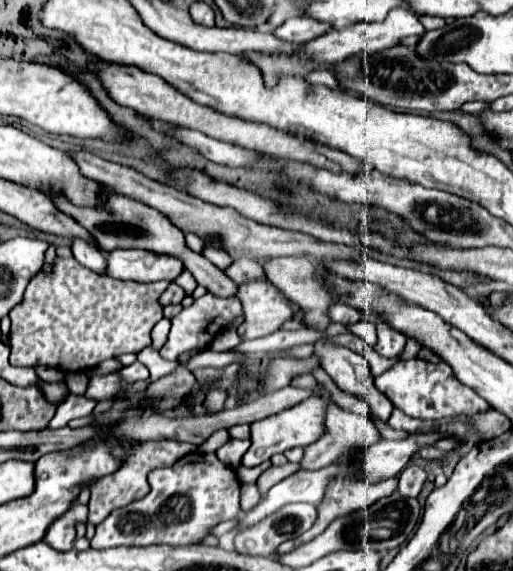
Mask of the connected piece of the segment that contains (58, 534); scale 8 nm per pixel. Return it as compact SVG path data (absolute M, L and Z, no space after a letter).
M76 502L74 508L70 508L66 514L56 518L48 526L48 530L44 534L44 542L56 550L70 550L74 544L74 538L76 538L74 524L86 522L86 518L88 518L88 506Z

